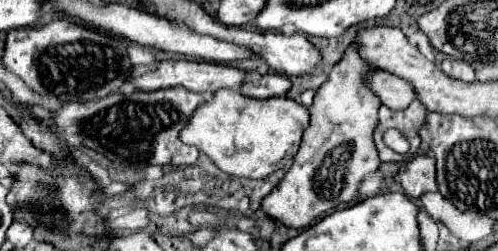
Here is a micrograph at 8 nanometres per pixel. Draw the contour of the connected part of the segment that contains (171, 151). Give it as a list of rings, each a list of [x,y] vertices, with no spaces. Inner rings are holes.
[[[183,87],[161,89],[153,93],[129,93],[129,95],[107,95],[99,101],[71,101],[63,103],[57,111],[51,111],[49,121],[59,129],[61,135],[79,135],[81,145],[97,149],[113,163],[143,167],[147,165],[193,165],[199,159],[195,147],[185,145],[179,139],[181,129],[189,123],[197,107],[205,103],[203,95],[191,93]]]

